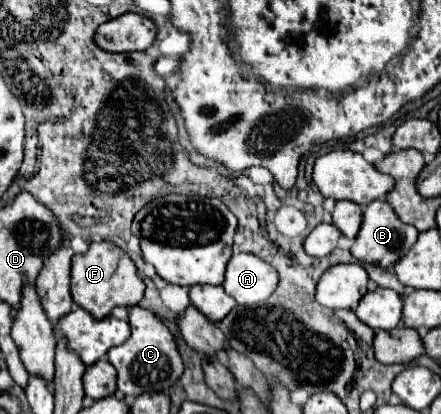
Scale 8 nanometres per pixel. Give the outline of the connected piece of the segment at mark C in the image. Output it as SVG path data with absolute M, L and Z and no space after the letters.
M140 305L128 307L128 323L132 329L130 339L108 351L108 361L118 371L118 389L128 397L138 397L144 391L168 391L184 371L172 333L158 315Z

